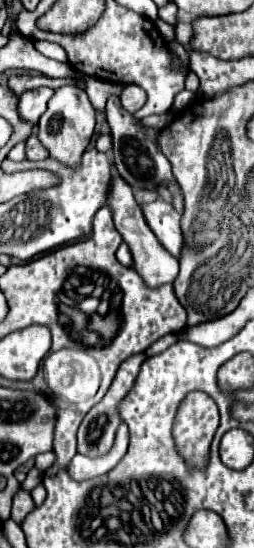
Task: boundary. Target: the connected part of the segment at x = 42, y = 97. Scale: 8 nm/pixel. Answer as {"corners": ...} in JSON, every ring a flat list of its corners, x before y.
{"corners":[[37,88,37,90,29,90,25,94,21,94,19,98,19,118,37,126,37,120,41,118,41,114,47,108,49,98,53,96,51,88]]}

